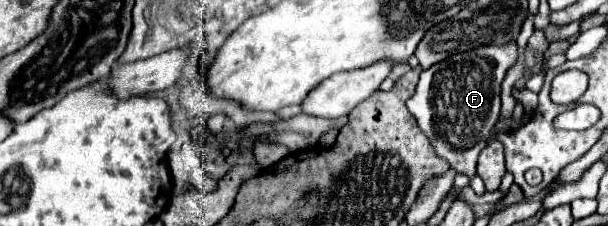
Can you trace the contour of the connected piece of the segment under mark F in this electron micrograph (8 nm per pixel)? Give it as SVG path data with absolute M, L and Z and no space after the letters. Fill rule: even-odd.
M517 43L485 45L449 59L421 73L415 95L407 101L419 127L433 141L439 157L447 159L455 171L467 177L475 175L477 155L489 143L489 131L499 119L501 81L517 59Z

